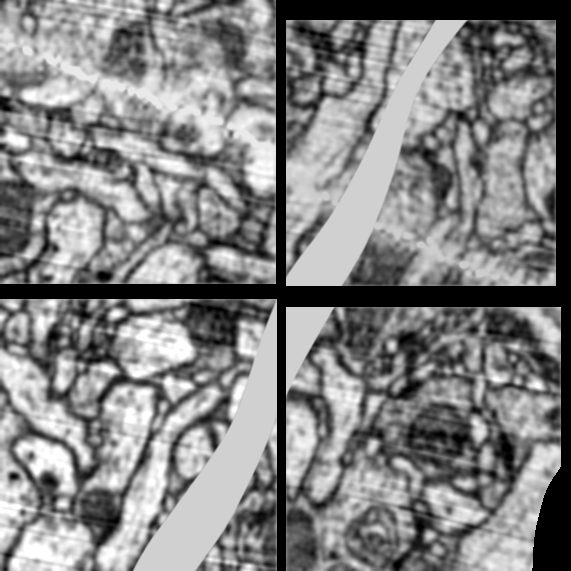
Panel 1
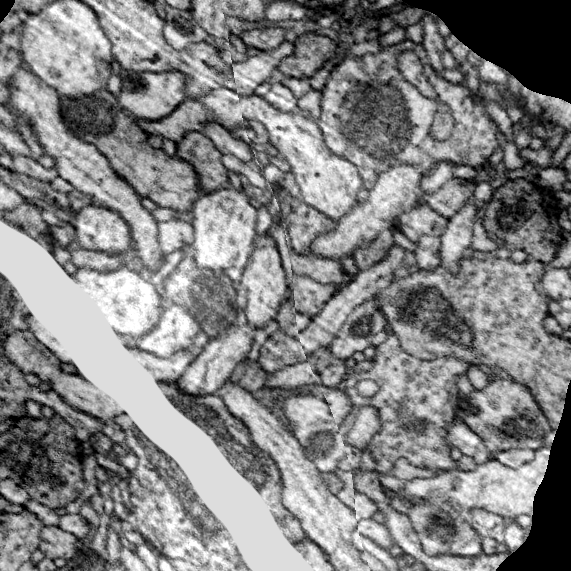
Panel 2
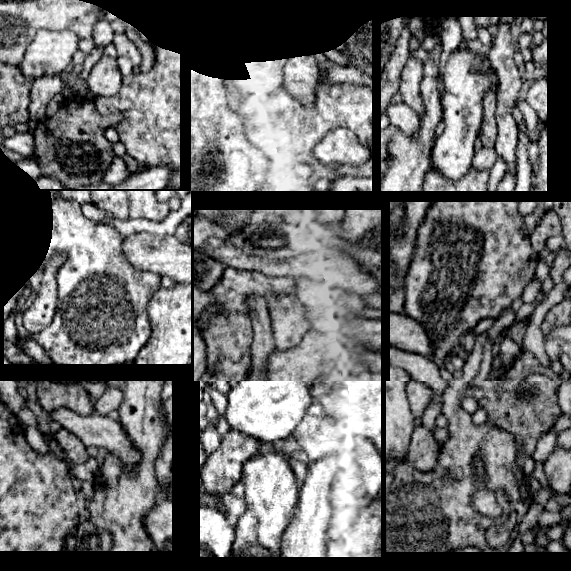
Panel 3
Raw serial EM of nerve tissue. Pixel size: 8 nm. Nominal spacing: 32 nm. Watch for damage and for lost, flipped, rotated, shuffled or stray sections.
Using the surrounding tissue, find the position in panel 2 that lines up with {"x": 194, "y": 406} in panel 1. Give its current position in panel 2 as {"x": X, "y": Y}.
{"x": 148, "y": 242}

